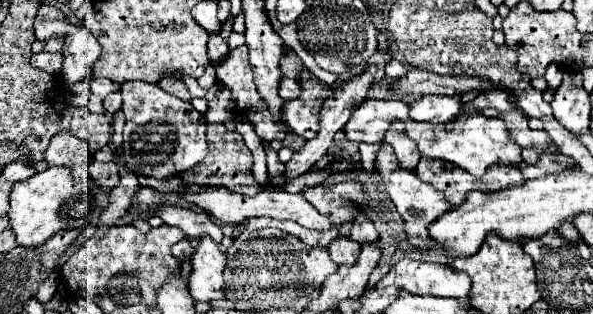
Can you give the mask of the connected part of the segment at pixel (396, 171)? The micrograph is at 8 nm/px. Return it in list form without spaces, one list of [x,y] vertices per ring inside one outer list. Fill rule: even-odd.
[[[382,145],[382,149],[378,151],[378,157],[376,157],[376,171],[378,175],[382,177],[382,183],[388,191],[388,195],[392,197],[394,205],[396,205],[396,211],[400,213],[402,221],[404,221],[404,231],[406,231],[406,237],[408,237],[408,243],[414,247],[414,249],[420,249],[420,251],[428,251],[432,249],[436,243],[430,239],[428,235],[428,225],[432,225],[436,219],[440,219],[446,211],[452,209],[452,205],[444,199],[444,195],[440,191],[436,191],[432,185],[424,183],[418,175],[410,173],[406,169],[402,169],[396,161],[396,153],[390,145]]]

